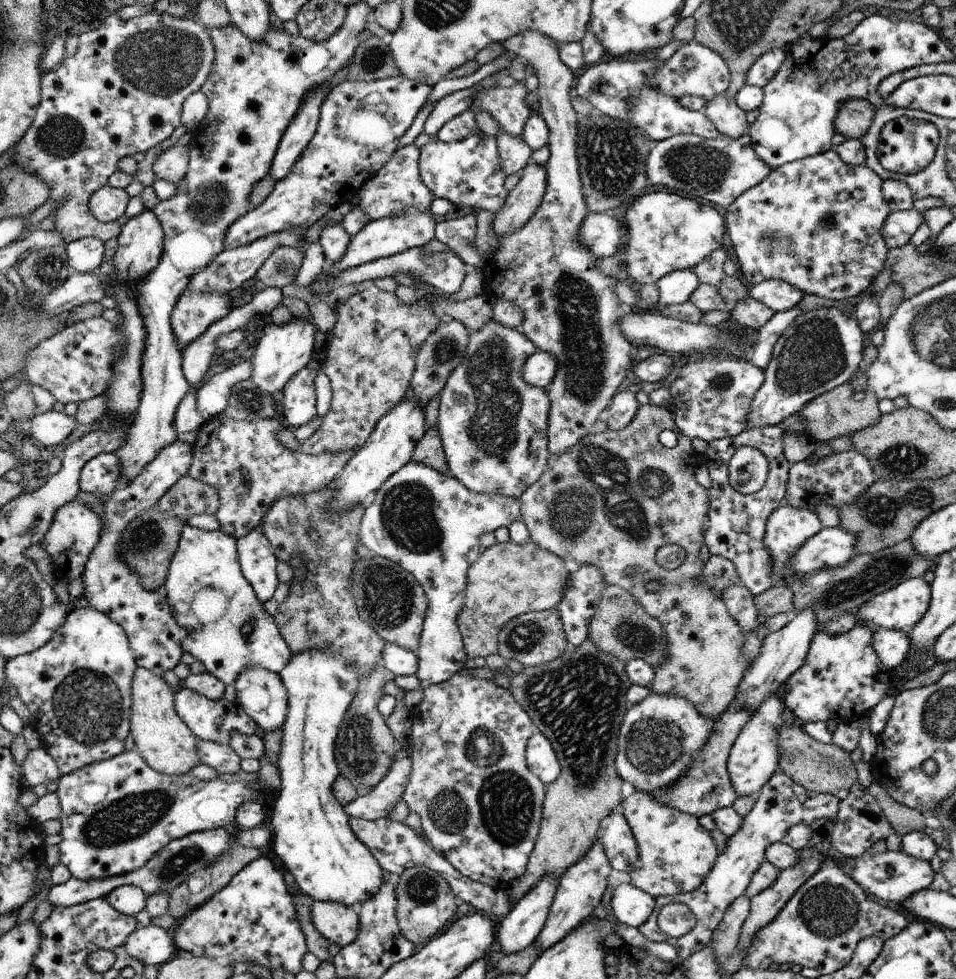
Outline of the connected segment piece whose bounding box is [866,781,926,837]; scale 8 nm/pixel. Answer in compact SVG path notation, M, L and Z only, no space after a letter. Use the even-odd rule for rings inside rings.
M873 781L866 790L878 802L886 820L891 824L892 829L894 828L898 837L925 829L925 815L916 808L896 802L878 782Z

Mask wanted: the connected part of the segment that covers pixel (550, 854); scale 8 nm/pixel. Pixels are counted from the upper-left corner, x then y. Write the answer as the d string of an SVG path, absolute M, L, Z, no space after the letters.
M586 638L578 648L569 647L562 656L548 664L526 666L522 672L509 672L509 677L509 691L528 714L536 731L549 738L561 768L558 778L545 788L540 830L526 872L505 887L510 902L515 905L548 872L550 876L560 878L567 868L580 862L596 842L601 823L612 811L619 809L622 802L620 786L623 780L616 772L615 755L618 750L618 733L630 706L626 693L633 683L626 672L626 663L616 656L606 654L604 650L598 650L590 638Z

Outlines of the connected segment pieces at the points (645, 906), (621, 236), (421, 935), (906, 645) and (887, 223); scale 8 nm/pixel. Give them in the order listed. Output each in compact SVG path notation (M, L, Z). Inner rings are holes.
M622 883L611 898L611 906L618 922L638 928L654 912L655 898L636 888L634 884Z
M589 211L580 226L578 242L586 246L597 259L606 258L614 256L620 247L626 245L626 234L628 230L624 221L611 214L592 214Z
M416 864L406 868L399 876L396 886L396 916L400 935L412 944L424 944L446 929L459 915L457 912L459 900L454 896L450 885L439 872L434 872L428 866Z
M874 629L872 648L886 668L895 670L911 657L912 646L908 635L904 630Z
M914 208L891 212L884 221L880 234L889 249L909 249L912 235L922 222L925 222L923 213Z

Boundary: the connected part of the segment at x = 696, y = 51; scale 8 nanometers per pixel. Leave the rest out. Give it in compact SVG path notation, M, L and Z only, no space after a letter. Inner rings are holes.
M692 40L692 42L679 44L676 52L652 76L648 88L654 88L654 90L658 90L666 96L674 96L674 98L694 95L708 100L715 95L722 95L723 92L726 92L730 81L731 72L724 59L716 51Z

